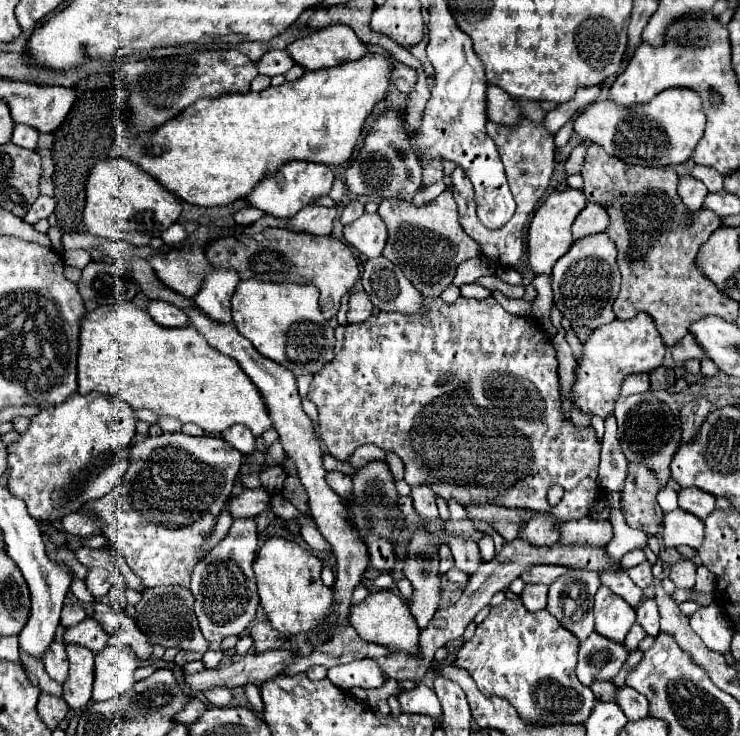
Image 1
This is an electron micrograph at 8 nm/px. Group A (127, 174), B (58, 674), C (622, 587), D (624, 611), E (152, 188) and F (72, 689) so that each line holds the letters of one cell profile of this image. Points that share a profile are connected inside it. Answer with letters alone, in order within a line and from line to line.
A E
B
C
D
F

